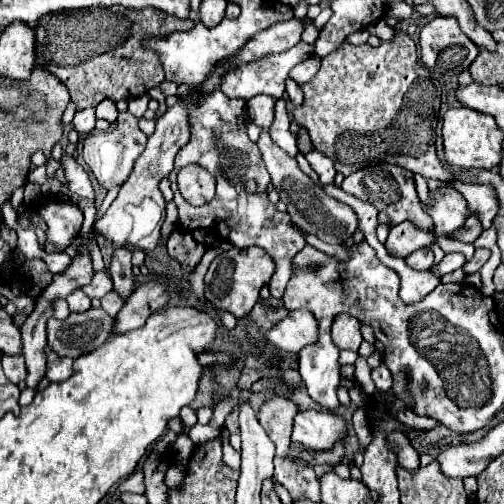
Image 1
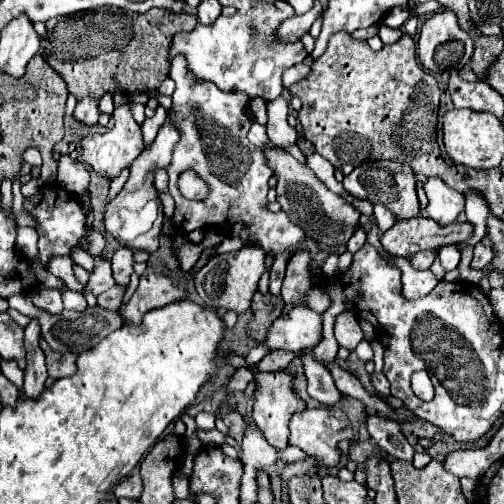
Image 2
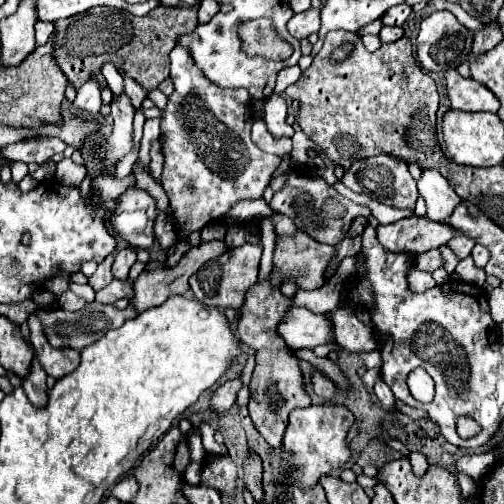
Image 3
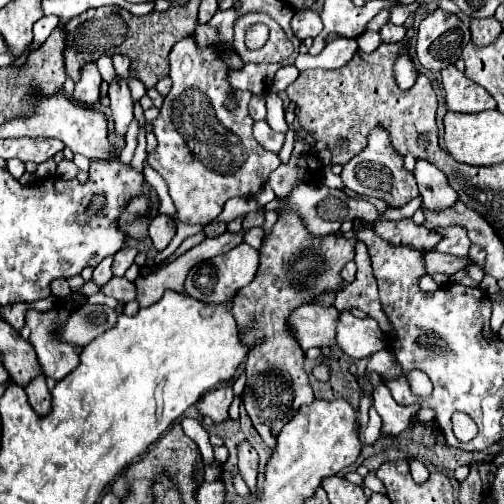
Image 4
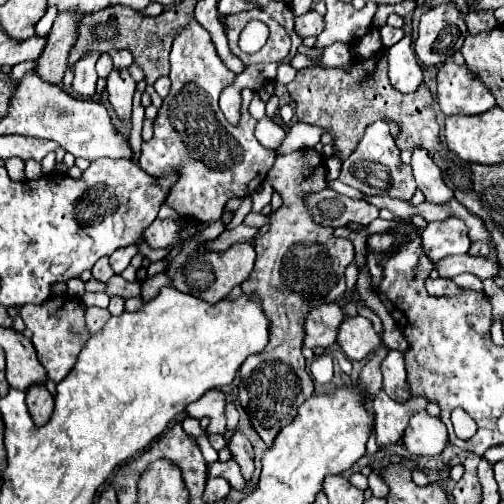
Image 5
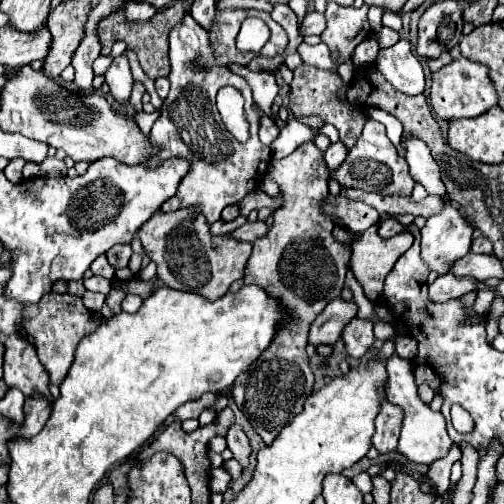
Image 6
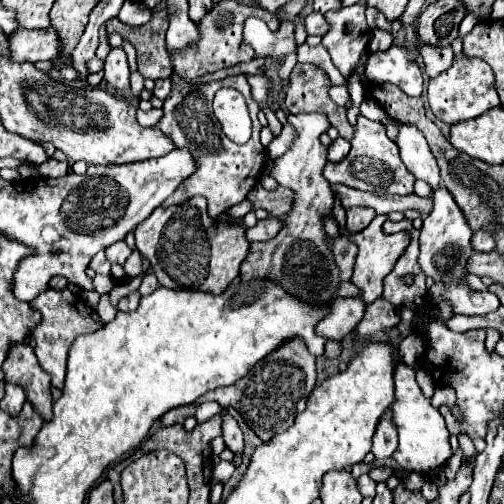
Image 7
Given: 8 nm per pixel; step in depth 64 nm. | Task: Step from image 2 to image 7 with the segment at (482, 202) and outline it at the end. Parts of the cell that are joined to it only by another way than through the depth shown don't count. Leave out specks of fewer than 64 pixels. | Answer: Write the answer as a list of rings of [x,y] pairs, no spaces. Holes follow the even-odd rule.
[[[440,186],[434,190],[434,210],[424,218],[424,226],[420,232],[420,256],[418,262],[426,276],[432,276],[434,282],[454,282],[464,276],[466,260],[472,256],[473,231],[466,221],[462,210],[450,196],[450,192]]]

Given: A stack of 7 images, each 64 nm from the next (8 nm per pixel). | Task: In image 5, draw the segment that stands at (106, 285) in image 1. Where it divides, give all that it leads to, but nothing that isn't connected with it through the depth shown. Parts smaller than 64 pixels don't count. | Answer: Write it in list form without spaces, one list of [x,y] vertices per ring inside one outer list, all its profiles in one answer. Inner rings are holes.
[[[100,258],[100,260],[94,264],[92,274],[94,274],[94,278],[96,278],[96,280],[100,280],[100,282],[108,282],[108,280],[110,280],[110,276],[114,274],[114,272],[112,272],[112,268],[110,268],[108,258]]]

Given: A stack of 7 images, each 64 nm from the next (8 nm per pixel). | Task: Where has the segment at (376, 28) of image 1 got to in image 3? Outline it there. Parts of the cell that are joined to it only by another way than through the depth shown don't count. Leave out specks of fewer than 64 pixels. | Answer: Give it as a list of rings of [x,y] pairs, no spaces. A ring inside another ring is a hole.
[[[382,26],[382,30],[380,30],[380,40],[382,42],[396,42],[396,40],[400,40],[402,36],[404,36],[404,28],[392,28],[392,26]]]

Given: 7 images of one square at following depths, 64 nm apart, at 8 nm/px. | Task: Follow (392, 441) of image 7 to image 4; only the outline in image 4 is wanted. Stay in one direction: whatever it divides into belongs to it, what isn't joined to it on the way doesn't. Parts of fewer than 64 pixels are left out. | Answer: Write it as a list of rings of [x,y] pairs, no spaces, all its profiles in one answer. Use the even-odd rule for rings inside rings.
[[[378,384],[374,390],[374,408],[382,418],[382,432],[384,434],[400,434],[412,420],[412,416],[420,410],[420,406],[400,406],[386,384]]]

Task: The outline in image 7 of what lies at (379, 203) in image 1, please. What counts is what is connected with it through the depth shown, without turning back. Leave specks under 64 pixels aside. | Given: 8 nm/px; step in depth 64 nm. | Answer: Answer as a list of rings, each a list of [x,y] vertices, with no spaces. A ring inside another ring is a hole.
[[[358,116],[356,124],[356,136],[352,138],[352,150],[350,154],[338,162],[328,162],[324,168],[324,176],[332,184],[344,184],[356,190],[366,192],[380,192],[380,194],[412,194],[414,188],[414,176],[404,168],[404,162],[400,160],[396,144],[386,136],[386,128],[380,122],[372,122],[364,116]]]

